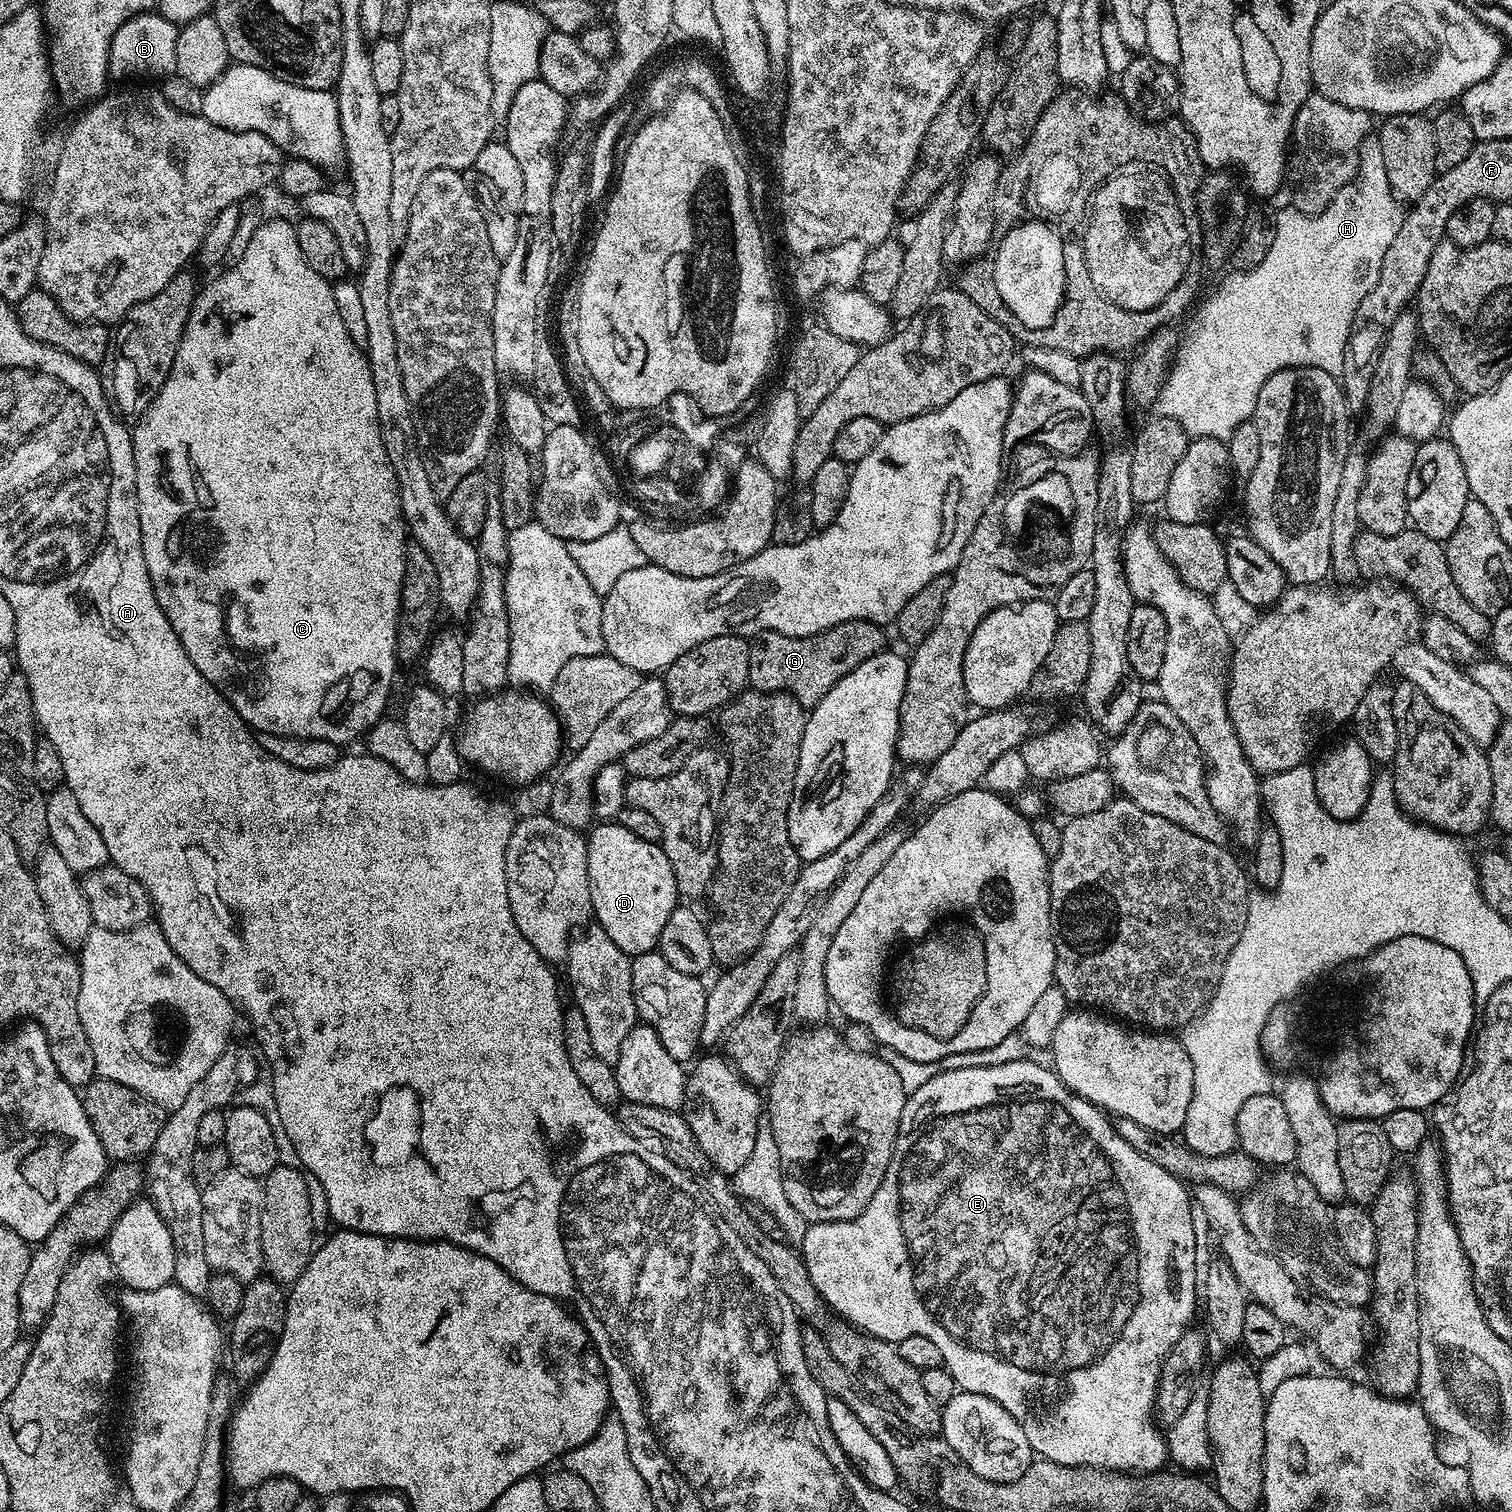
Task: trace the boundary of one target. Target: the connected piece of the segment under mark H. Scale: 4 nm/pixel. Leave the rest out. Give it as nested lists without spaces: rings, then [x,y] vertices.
[[[1370,134],[1362,142],[1360,147],[1360,165],[1356,167],[1356,177],[1328,204],[1325,212],[1314,216],[1307,216],[1306,213],[1298,211],[1297,208],[1285,206],[1277,216],[1274,216],[1274,227],[1272,229],[1272,241],[1270,250],[1266,250],[1266,258],[1258,262],[1258,266],[1244,271],[1233,271],[1233,276],[1228,276],[1216,288],[1216,293],[1205,302],[1200,308],[1200,317],[1196,320],[1196,329],[1188,336],[1188,341],[1179,345],[1178,351],[1168,369],[1168,375],[1164,377],[1158,393],[1154,399],[1155,411],[1166,418],[1174,418],[1188,432],[1189,437],[1208,437],[1210,439],[1227,442],[1230,434],[1242,422],[1252,420],[1256,415],[1256,403],[1258,402],[1258,390],[1274,374],[1283,368],[1317,368],[1326,370],[1333,374],[1343,373],[1344,355],[1348,339],[1352,336],[1352,329],[1357,323],[1356,311],[1358,306],[1362,306],[1362,298],[1374,290],[1374,282],[1378,282],[1378,274],[1382,270],[1382,258],[1386,258],[1386,250],[1390,247],[1390,242],[1398,235],[1398,226],[1402,226],[1405,209],[1400,201],[1394,198],[1390,190],[1390,182],[1386,178],[1386,158],[1382,158],[1382,146],[1379,135]]]

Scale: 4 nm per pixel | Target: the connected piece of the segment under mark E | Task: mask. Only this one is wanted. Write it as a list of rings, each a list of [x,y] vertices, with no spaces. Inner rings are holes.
[[[1031,1058],[1006,1062],[1002,1066],[970,1066],[969,1068],[950,1066],[945,1072],[940,1072],[934,1078],[930,1078],[930,1082],[926,1082],[926,1086],[918,1086],[918,1090],[907,1093],[896,1135],[896,1145],[890,1158],[890,1166],[886,1166],[882,1186],[878,1186],[878,1190],[874,1194],[874,1198],[870,1198],[866,1210],[862,1210],[862,1214],[858,1214],[853,1220],[831,1220],[821,1224],[809,1224],[804,1235],[802,1257],[806,1270],[809,1271],[810,1280],[817,1288],[818,1294],[841,1321],[847,1322],[853,1328],[876,1339],[891,1342],[910,1338],[910,1334],[922,1334],[926,1338],[930,1338],[930,1342],[934,1342],[934,1346],[938,1346],[938,1350],[942,1350],[943,1367],[947,1368],[949,1374],[954,1378],[957,1389],[982,1394],[986,1398],[998,1402],[998,1406],[1005,1408],[1020,1423],[1022,1430],[1026,1430],[1026,1438],[1037,1457],[1049,1460],[1052,1465],[1082,1466],[1084,1464],[1087,1468],[1107,1468],[1113,1472],[1129,1474],[1159,1472],[1169,1459],[1165,1433],[1161,1431],[1154,1419],[1156,1383],[1160,1377],[1160,1363],[1166,1358],[1166,1354],[1170,1354],[1174,1342],[1178,1342],[1178,1338],[1183,1334],[1185,1328],[1189,1327],[1191,1320],[1188,1319],[1198,1312],[1196,1224],[1192,1221],[1194,1204],[1190,1199],[1189,1189],[1187,1192],[1184,1187],[1186,1184],[1183,1179],[1174,1178],[1166,1170],[1162,1170],[1162,1166],[1154,1166],[1154,1162],[1150,1162],[1150,1158],[1142,1158],[1142,1154],[1138,1154],[1138,1150],[1134,1150],[1134,1146],[1130,1146],[1117,1134],[1112,1120],[1096,1105],[1070,1091],[1051,1067],[1043,1068],[1042,1065],[1035,1064]]]

